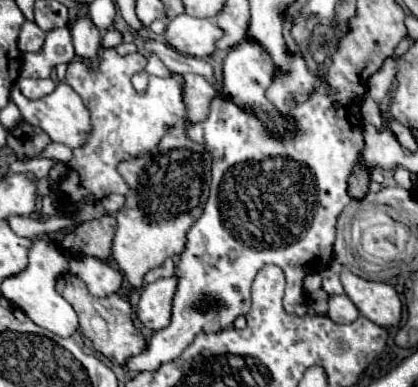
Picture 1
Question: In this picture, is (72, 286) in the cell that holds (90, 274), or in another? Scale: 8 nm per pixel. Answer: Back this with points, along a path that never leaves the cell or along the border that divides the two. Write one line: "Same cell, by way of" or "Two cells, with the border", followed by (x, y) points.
Two cells, with the border (69, 272), (79, 277), (94, 297), (109, 297), (112, 293), (117, 293), (122, 288)

